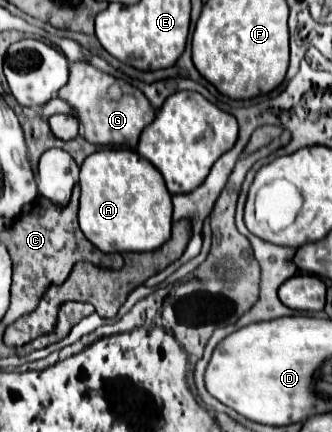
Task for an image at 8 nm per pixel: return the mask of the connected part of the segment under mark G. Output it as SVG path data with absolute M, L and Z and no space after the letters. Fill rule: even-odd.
M87 61L69 63L69 69L71 69L69 83L63 89L59 89L57 97L67 101L73 107L73 111L79 119L79 125L81 125L81 135L93 145L137 147L141 131L155 119L155 111L153 111L151 103L147 101L147 97L139 89L111 77L109 73L103 73L101 69L93 67ZM115 83L121 87L119 99L113 99L109 93L111 85L115 85Z

